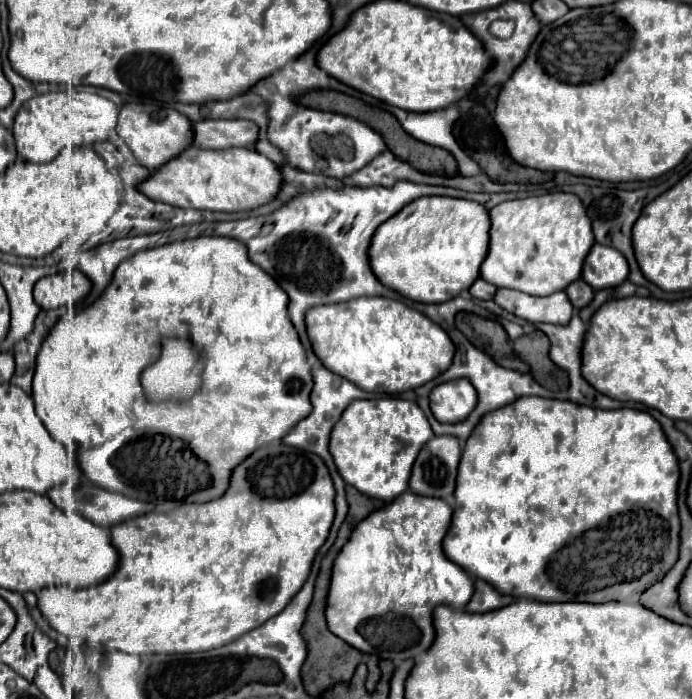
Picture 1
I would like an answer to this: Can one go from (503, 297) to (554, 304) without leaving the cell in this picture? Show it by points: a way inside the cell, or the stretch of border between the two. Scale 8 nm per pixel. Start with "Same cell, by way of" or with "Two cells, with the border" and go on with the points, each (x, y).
Same cell, by way of (522, 303), (538, 308), (550, 302)

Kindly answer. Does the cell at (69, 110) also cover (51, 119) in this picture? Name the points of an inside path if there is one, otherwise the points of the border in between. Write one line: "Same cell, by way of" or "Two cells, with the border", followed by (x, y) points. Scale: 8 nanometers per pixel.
Same cell, by way of (69, 124), (48, 123)

